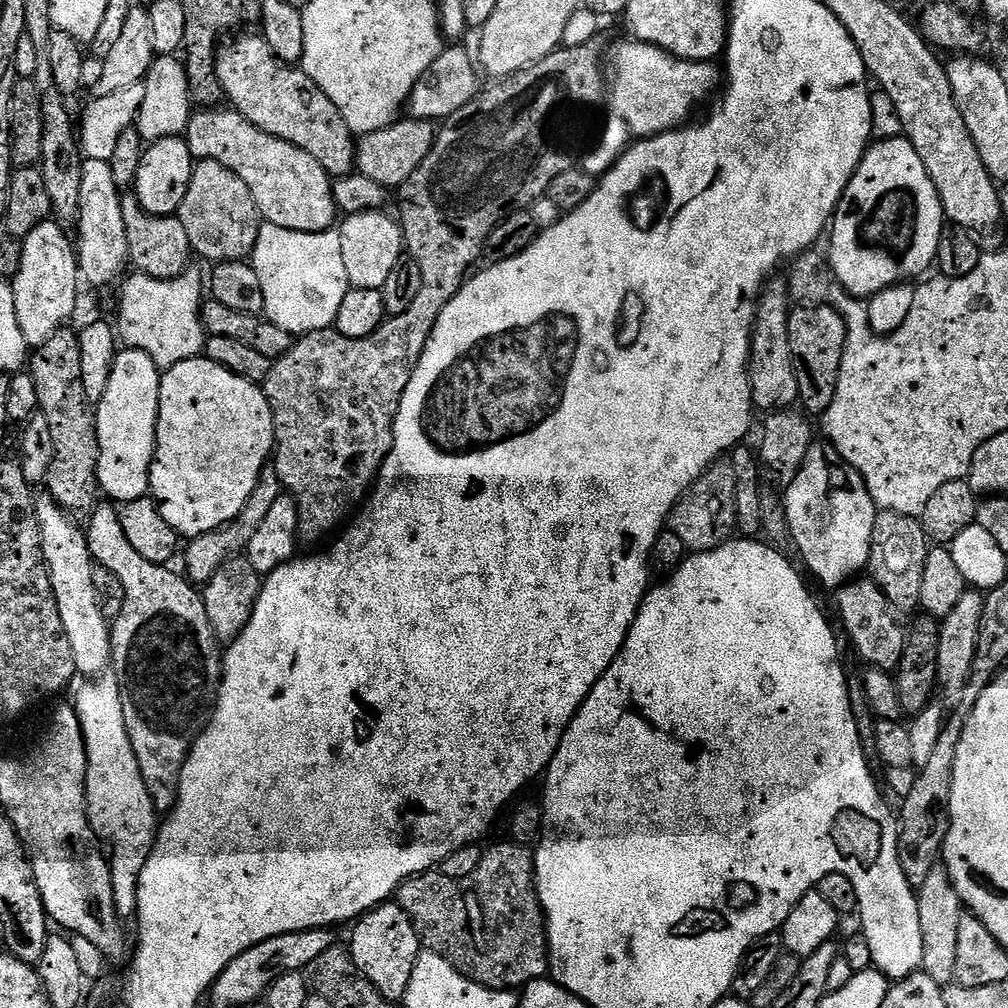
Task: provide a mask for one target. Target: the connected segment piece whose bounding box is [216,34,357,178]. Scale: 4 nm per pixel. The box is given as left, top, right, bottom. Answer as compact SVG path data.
M263 35L240 36L221 47L216 54L216 77L221 93L235 111L254 122L258 130L282 138L306 150L321 164L329 176L339 178L353 175L356 168L356 146L354 133L338 114L338 106L322 94L322 90L304 73L303 67L289 66L270 50Z

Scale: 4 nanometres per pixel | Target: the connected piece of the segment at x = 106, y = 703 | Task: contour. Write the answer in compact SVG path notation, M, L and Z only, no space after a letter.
M109 670L85 684L88 685L77 694L74 707L80 719L88 755L88 820L101 841L109 849L113 848L113 852L110 852L110 863L116 915L132 918L136 915L142 866L146 866L148 853L156 843L158 813L146 790L134 746L130 746L116 673Z

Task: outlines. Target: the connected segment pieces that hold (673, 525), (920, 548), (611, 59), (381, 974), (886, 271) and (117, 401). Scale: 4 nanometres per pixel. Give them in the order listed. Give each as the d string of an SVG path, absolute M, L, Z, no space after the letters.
M721 458L708 467L682 494L682 498L672 508L666 524L671 532L682 538L689 553L709 552L733 539L736 527L736 503L734 494L738 482L731 459Z
M877 511L872 531L872 549L867 575L886 594L889 605L900 612L915 613L922 598L922 570L930 551L930 541L919 519L897 512Z
M627 39L614 45L609 52L607 49L606 64L610 69L611 115L622 118L633 137L660 136L687 125L693 119L692 111L707 98L708 92L721 87L722 72L715 68L715 63L680 60L653 44Z
M395 902L379 904L377 908L372 908L364 913L359 920L355 921L353 928L356 929L352 932L350 951L352 953L352 961L356 963L360 973L372 983L374 990L378 990L378 994L382 994L382 998L397 1002L403 1001L406 990L410 986L410 974L414 974L416 960L422 951L420 939L406 914L406 910L402 910L399 904Z
M900 134L893 140L878 140L864 153L856 173L850 178L836 215L830 221L830 235L827 237L826 255L835 283L857 298L871 298L887 288L907 285L915 276L923 277L923 272L936 263L938 242L946 227L938 190L926 166L922 166L918 150L914 150L912 143Z
M130 347L117 351L116 361L110 370L110 382L106 382L106 394L102 394L94 408L100 447L96 477L101 493L109 501L129 504L149 495L150 470L156 453L161 375L161 368L150 354Z

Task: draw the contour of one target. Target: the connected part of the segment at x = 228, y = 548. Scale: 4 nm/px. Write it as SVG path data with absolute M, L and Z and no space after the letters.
M265 467L263 474L258 478L258 486L254 486L254 494L246 498L246 506L242 506L238 518L234 518L229 524L222 525L218 530L210 530L206 534L191 537L187 541L188 549L186 544L182 552L183 575L191 583L203 586L210 582L210 578L214 578L214 574L218 574L218 570L222 570L222 566L226 566L226 562L243 557L247 553L250 538L254 538L258 526L262 526L262 522L266 519L266 513L274 506L274 502L278 502L281 495L280 479L275 467Z

